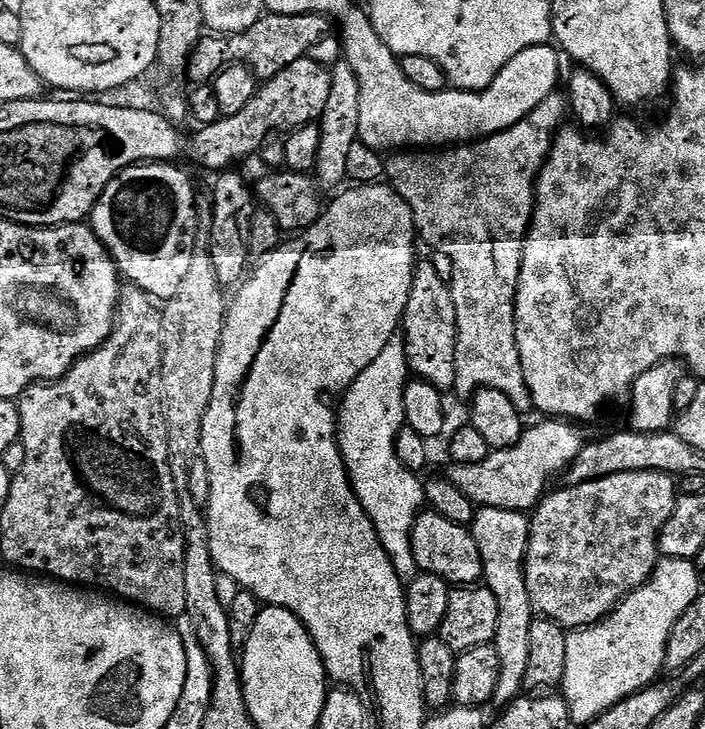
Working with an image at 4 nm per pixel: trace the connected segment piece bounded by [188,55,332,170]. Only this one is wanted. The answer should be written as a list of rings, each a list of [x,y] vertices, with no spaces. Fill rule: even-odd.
[[[311,55],[298,58],[298,62],[290,62],[282,74],[274,74],[274,78],[263,81],[257,87],[256,96],[250,98],[250,103],[238,110],[238,114],[221,116],[217,124],[205,124],[196,130],[200,132],[193,134],[188,144],[189,154],[198,163],[215,170],[228,170],[239,165],[236,164],[239,160],[255,152],[257,155],[273,134],[287,134],[293,128],[319,121],[330,99],[331,81],[331,71],[313,60]]]

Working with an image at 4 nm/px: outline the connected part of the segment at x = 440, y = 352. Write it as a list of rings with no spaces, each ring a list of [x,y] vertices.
[[[421,259],[414,270],[412,289],[410,290],[410,302],[406,302],[404,319],[402,321],[402,335],[406,346],[406,358],[408,359],[408,371],[417,381],[424,381],[437,391],[448,394],[456,387],[456,375],[458,374],[458,362],[456,361],[456,343],[458,342],[458,318],[454,310],[454,298],[447,279],[440,277],[440,272],[430,261]]]

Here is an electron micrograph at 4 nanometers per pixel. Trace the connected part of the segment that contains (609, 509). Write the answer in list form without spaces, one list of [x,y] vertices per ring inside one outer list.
[[[632,472],[561,487],[557,492],[549,491],[531,513],[524,577],[533,613],[575,630],[605,620],[629,592],[638,590],[654,574],[662,559],[660,528],[674,514],[678,484],[666,473]]]

